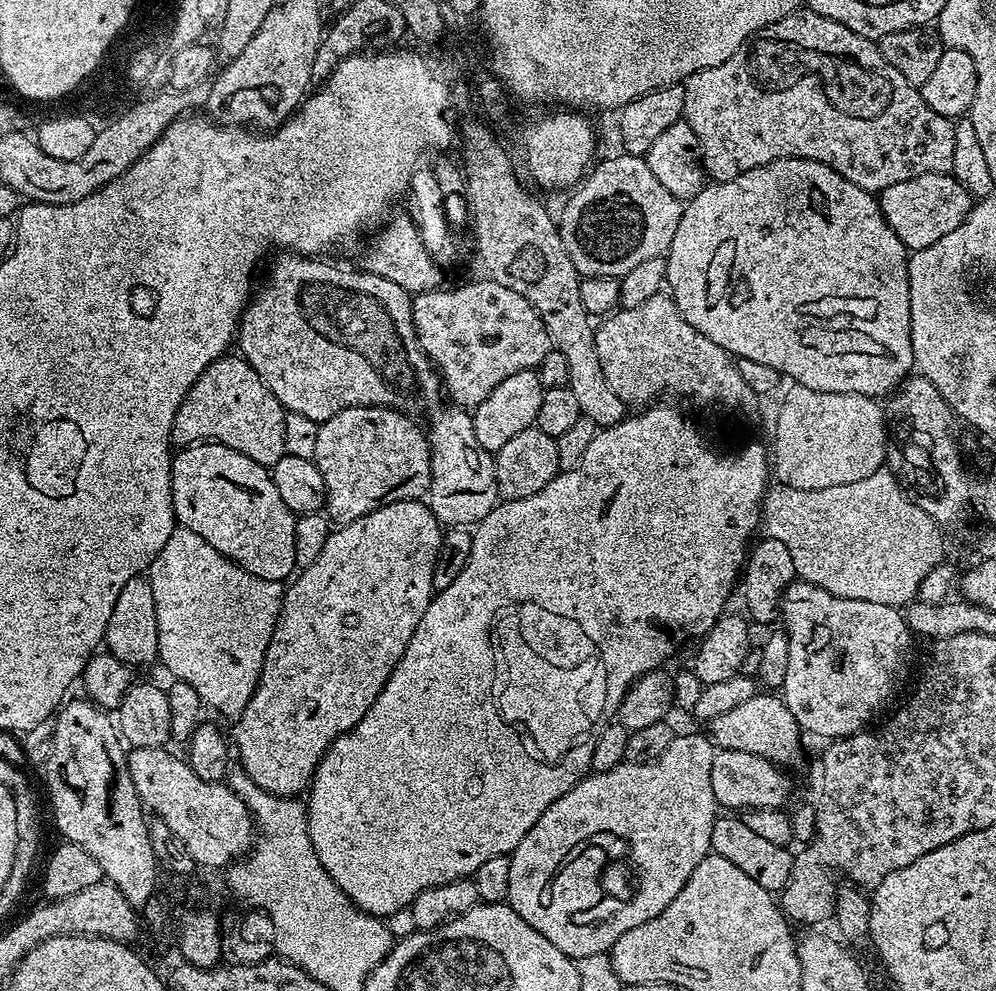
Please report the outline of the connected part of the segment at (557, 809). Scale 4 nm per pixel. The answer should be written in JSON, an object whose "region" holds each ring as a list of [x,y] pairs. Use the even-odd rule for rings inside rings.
{"region":[[[673,735],[670,746],[662,750],[662,754],[650,762],[641,764],[629,764],[627,762],[614,766],[614,770],[605,772],[592,772],[577,782],[566,794],[559,796],[555,802],[549,806],[542,818],[530,826],[526,838],[518,842],[518,846],[510,853],[512,861],[510,862],[510,890],[508,891],[507,904],[517,912],[542,938],[547,938],[549,942],[554,942],[562,954],[566,954],[571,960],[577,961],[594,954],[611,953],[614,942],[626,934],[626,930],[634,930],[634,926],[642,926],[642,922],[650,922],[674,898],[678,898],[678,890],[686,886],[690,874],[698,870],[698,862],[706,858],[712,852],[712,843],[710,842],[710,830],[714,830],[714,822],[718,815],[718,805],[714,798],[714,786],[710,786],[710,766],[714,766],[714,758],[717,749],[714,747],[711,739],[704,736],[680,736]]]}

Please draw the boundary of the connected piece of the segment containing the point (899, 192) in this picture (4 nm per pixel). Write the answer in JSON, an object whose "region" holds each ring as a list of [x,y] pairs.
{"region":[[[947,172],[918,174],[918,178],[886,186],[886,190],[879,192],[878,199],[890,230],[894,230],[909,253],[934,246],[938,238],[950,234],[950,230],[954,230],[968,217],[974,203],[974,197],[966,186]]]}

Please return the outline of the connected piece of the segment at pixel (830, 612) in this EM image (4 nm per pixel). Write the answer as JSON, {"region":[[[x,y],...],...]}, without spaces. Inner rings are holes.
{"region":[[[799,578],[793,579],[782,597],[782,625],[789,640],[789,662],[782,687],[784,705],[794,714],[798,726],[805,733],[839,738],[865,731],[872,715],[887,702],[896,688],[900,660],[908,656],[914,633],[904,620],[900,608],[882,602],[866,602],[858,598],[838,598]]]}

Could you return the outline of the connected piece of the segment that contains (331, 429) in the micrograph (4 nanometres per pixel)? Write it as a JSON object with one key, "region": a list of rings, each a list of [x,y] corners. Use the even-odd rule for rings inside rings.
{"region":[[[347,408],[320,424],[312,459],[326,486],[323,511],[333,525],[349,524],[378,510],[384,504],[399,500],[418,500],[427,493],[432,481],[428,437],[421,425],[419,428],[410,417],[399,416],[400,414],[395,408]]]}

